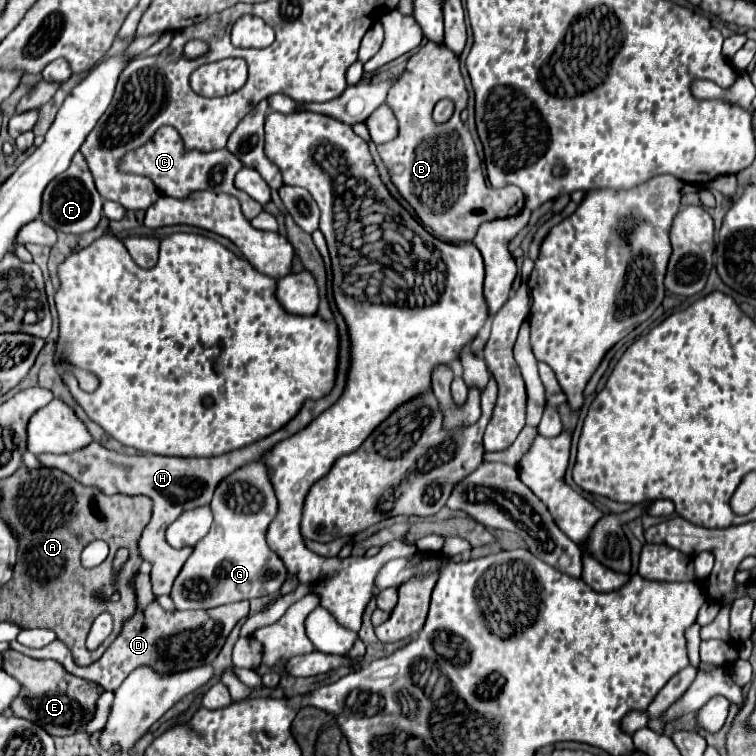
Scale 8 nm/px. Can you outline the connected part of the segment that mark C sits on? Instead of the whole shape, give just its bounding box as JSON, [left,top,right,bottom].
[120,128,262,220]

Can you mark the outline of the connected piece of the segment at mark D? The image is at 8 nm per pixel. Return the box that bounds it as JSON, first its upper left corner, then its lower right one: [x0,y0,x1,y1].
[10,574,248,692]

